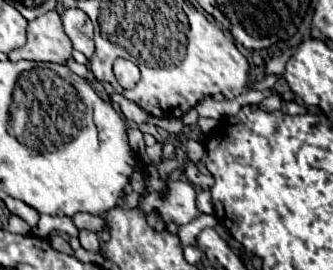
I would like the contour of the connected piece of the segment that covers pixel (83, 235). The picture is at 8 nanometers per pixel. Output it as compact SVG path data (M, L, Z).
M80 230L80 244L82 248L86 248L88 252L100 252L100 240L94 232L88 230Z

